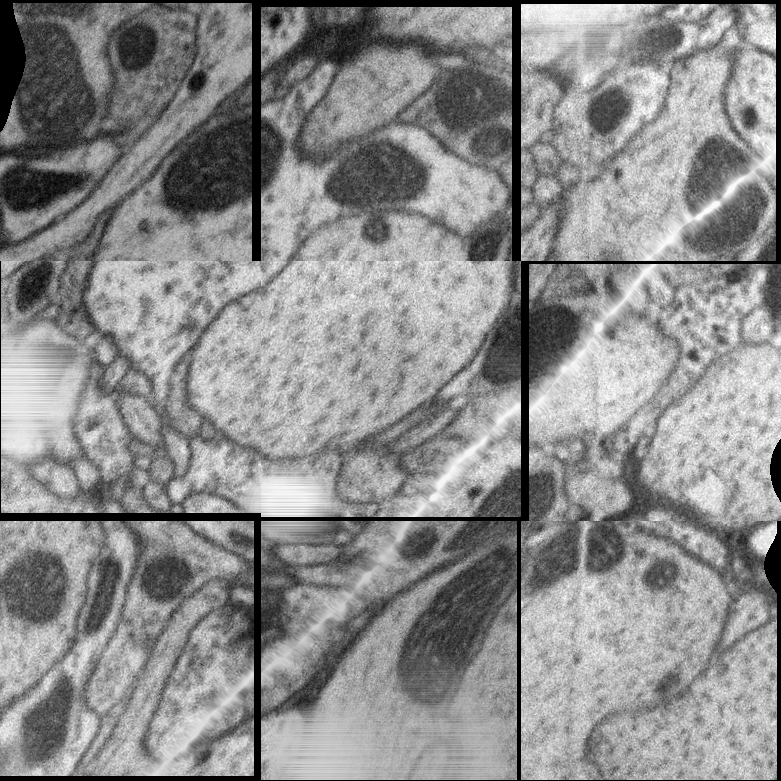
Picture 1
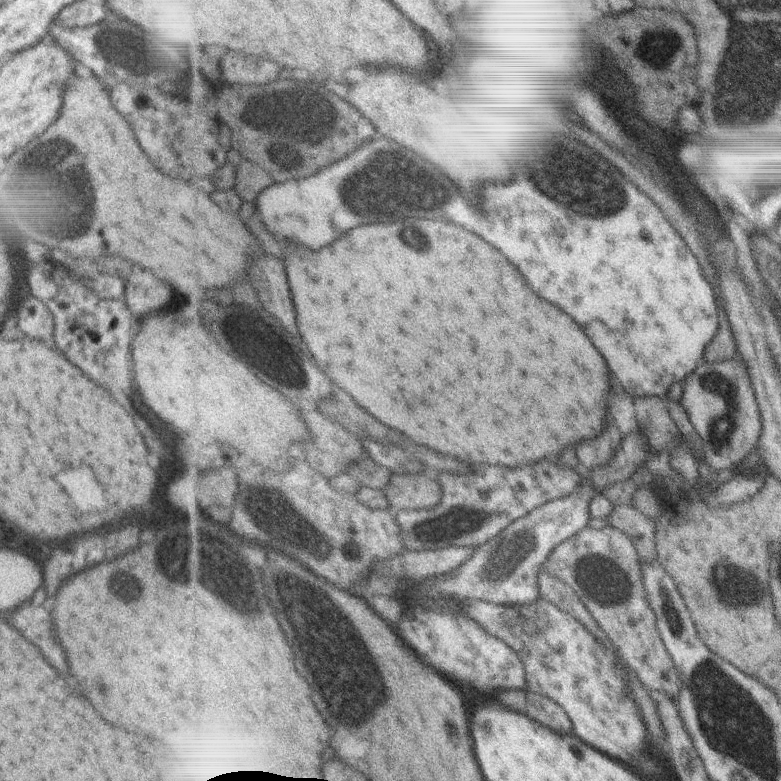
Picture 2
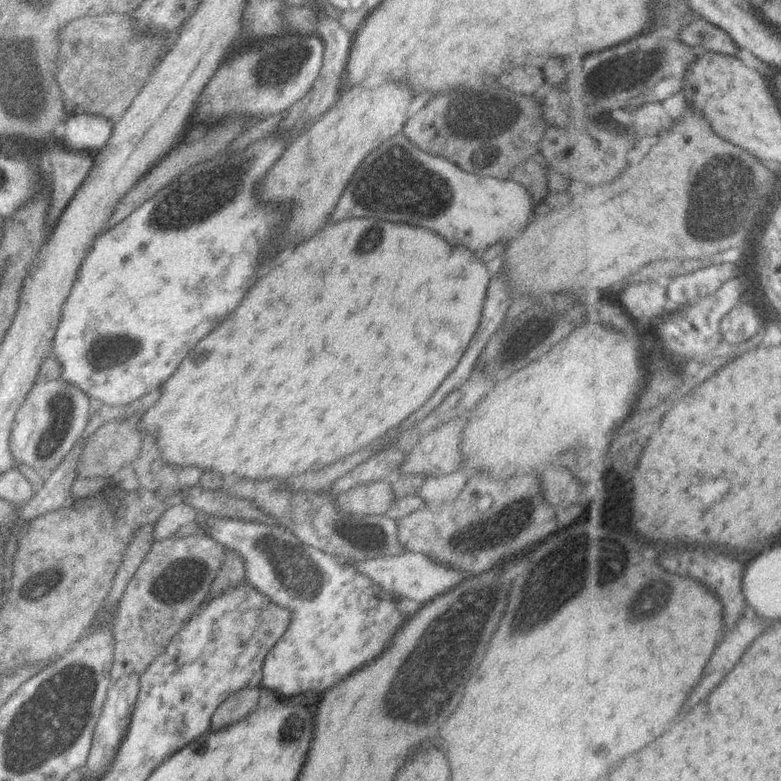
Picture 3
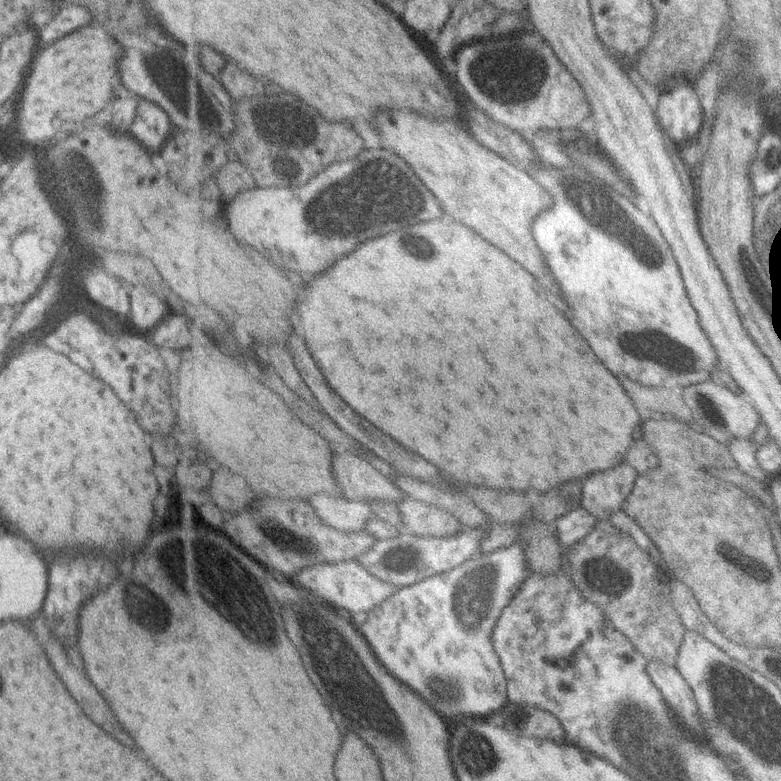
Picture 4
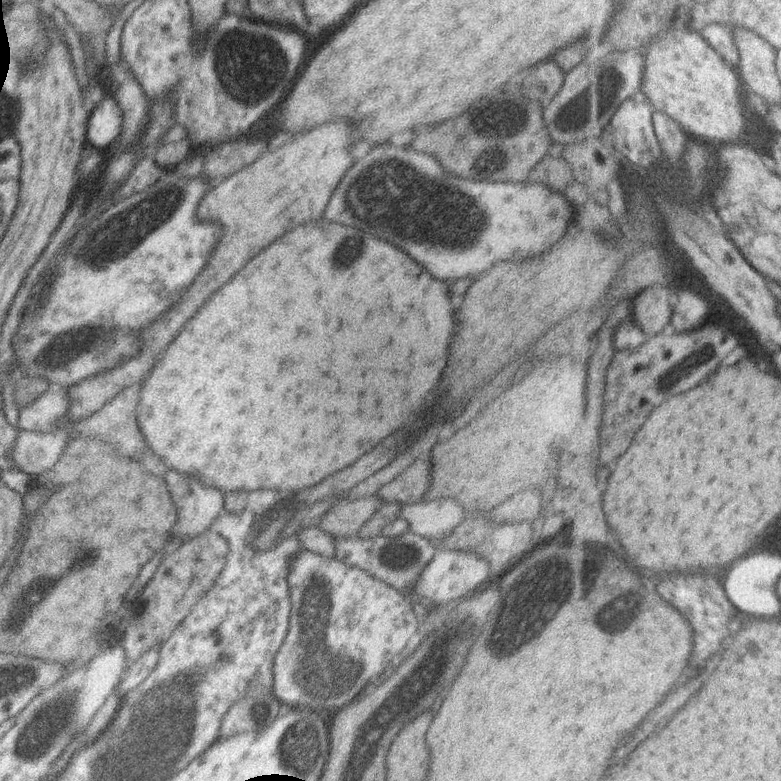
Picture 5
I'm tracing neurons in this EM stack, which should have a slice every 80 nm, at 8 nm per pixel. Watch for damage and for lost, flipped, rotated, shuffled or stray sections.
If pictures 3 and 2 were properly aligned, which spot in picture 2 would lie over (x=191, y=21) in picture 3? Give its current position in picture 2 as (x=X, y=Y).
(x=594, y=21)

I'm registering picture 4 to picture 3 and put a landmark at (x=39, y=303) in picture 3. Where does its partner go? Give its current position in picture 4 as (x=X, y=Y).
(x=717, y=309)

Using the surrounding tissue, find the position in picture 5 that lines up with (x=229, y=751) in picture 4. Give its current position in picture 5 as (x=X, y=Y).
(x=546, y=741)

